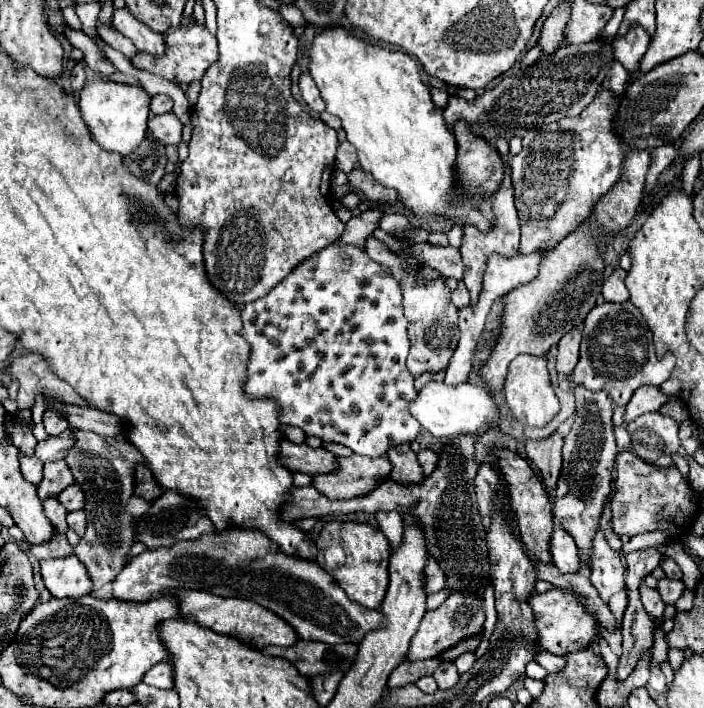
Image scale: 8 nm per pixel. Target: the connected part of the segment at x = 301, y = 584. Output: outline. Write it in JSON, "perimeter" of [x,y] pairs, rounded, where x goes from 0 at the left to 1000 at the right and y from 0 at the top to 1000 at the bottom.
{"perimeter":[[[331,746],[320,754],[288,754],[268,766],[229,777],[206,777],[183,791],[183,797],[161,819],[161,845],[178,850],[209,850],[217,842],[243,833],[288,833],[305,842],[348,845],[376,856],[402,876],[408,876],[428,904],[447,904],[462,910],[510,910],[527,890],[544,884],[541,863],[526,862],[496,850],[484,828],[450,799],[447,791],[416,788],[399,782],[382,760],[368,749]]]}

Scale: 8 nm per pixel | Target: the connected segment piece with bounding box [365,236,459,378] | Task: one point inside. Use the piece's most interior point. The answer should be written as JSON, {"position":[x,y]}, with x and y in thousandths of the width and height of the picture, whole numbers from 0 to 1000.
{"position":[614,465]}

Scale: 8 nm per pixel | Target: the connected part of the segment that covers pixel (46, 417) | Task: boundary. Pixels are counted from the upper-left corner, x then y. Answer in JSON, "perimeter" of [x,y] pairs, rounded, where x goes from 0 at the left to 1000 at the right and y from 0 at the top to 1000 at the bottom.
{"perimeter":[[[67,576],[61,585],[61,599],[67,613],[87,613],[92,605],[98,605],[98,596],[92,593],[92,585],[78,576]]]}

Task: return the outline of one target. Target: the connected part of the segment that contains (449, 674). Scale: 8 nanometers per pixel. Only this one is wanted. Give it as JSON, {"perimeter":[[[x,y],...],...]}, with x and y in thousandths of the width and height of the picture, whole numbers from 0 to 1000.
{"perimeter":[[[626,935],[624,944],[618,946],[615,958],[621,960],[621,969],[626,975],[638,975],[641,969],[646,969],[646,963],[652,960],[652,952],[649,952],[649,944],[643,935]]]}

